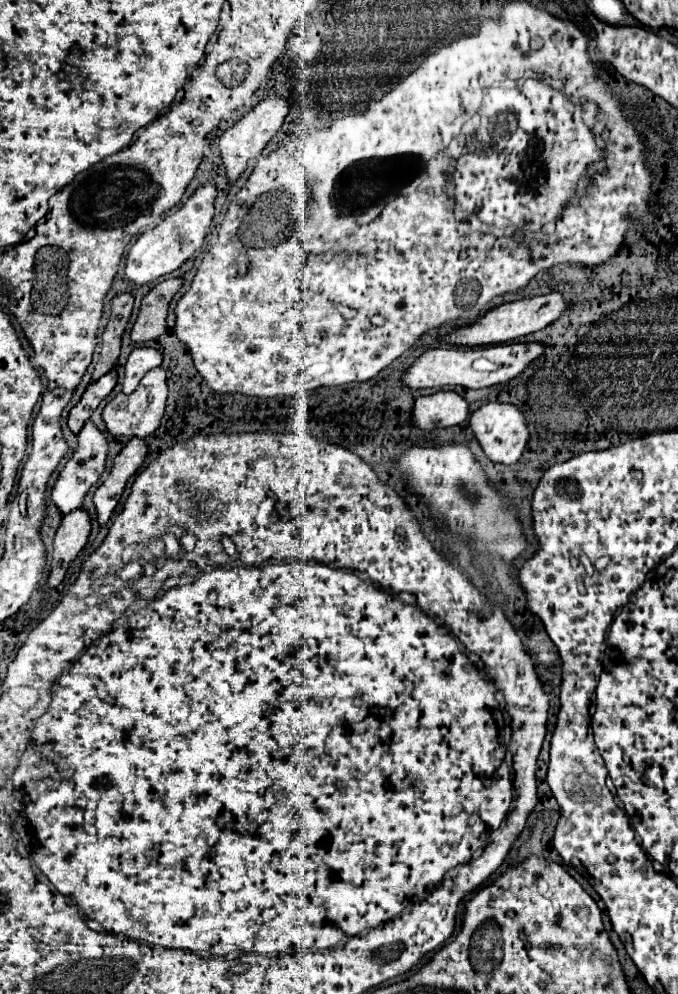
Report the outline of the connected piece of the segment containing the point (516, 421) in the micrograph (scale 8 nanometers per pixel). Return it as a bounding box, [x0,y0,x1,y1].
[470,402,528,464]

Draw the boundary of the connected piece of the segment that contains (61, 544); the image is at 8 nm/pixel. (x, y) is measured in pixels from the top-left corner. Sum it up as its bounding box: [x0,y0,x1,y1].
[48,508,90,588]

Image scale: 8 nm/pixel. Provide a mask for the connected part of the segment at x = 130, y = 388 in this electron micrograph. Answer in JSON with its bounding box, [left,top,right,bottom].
[124,348,162,394]

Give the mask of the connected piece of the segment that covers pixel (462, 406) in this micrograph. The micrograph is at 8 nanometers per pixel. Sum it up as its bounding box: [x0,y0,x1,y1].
[412,390,468,430]

